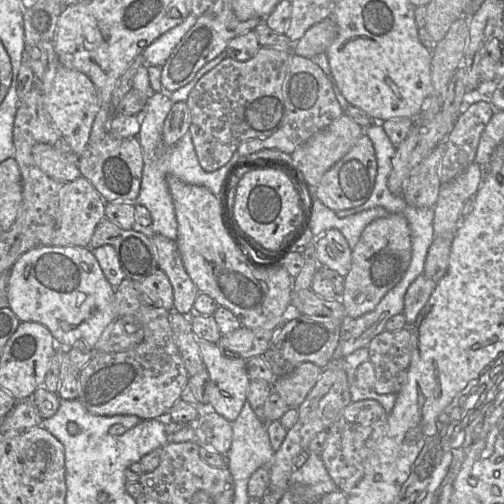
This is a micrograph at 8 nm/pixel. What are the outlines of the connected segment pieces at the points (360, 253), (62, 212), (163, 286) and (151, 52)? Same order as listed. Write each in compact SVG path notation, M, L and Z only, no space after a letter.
M390 213L370 222L352 250L351 269L344 277L341 303L346 316L358 318L372 311L386 293L404 277L411 257L411 231L407 219L402 214Z
M83 176L74 181L66 182L59 191L59 207L56 213L55 236L52 246L90 247L90 241L98 223L105 218L106 201Z
M158 268L143 280L134 281L134 287L139 292L142 303L168 311L175 309L173 287L163 270Z
M189 14L180 24L160 35L146 46L142 55L146 64L163 67L175 46L196 23L197 16Z

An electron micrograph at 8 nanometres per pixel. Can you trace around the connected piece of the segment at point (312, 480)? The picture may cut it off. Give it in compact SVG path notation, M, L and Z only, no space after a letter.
M310 453L308 460L299 468L296 468L290 477L290 485L302 484L316 489L316 492L323 495L338 489L325 465L321 456Z

